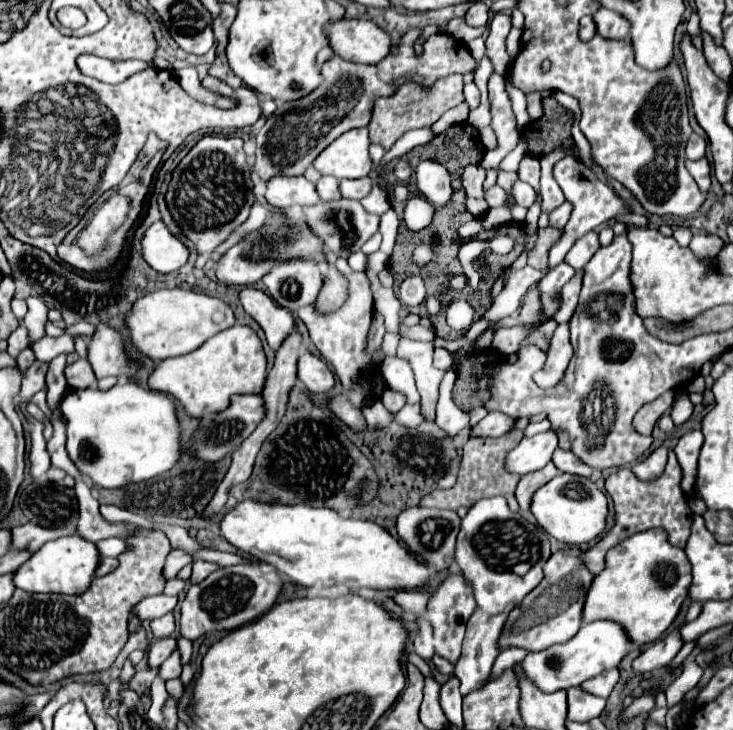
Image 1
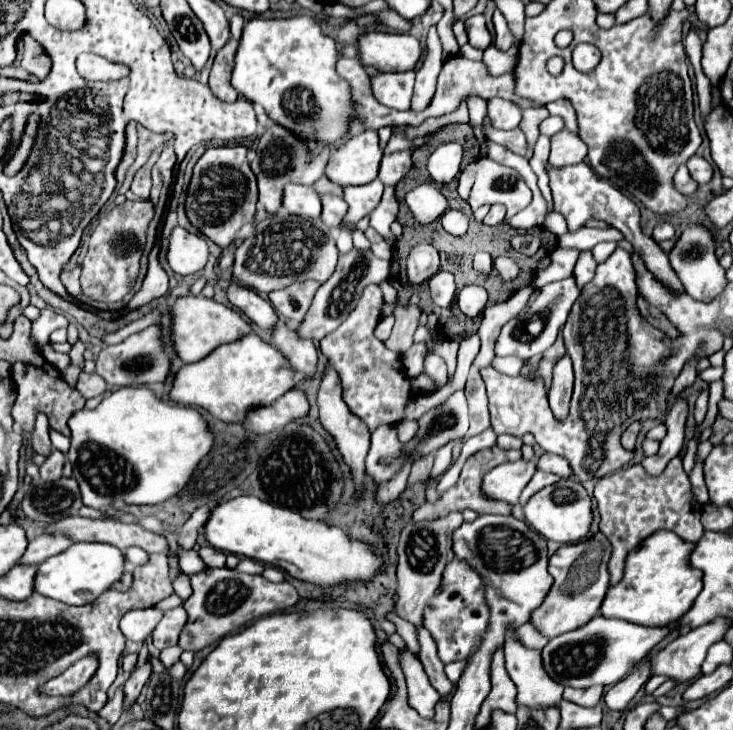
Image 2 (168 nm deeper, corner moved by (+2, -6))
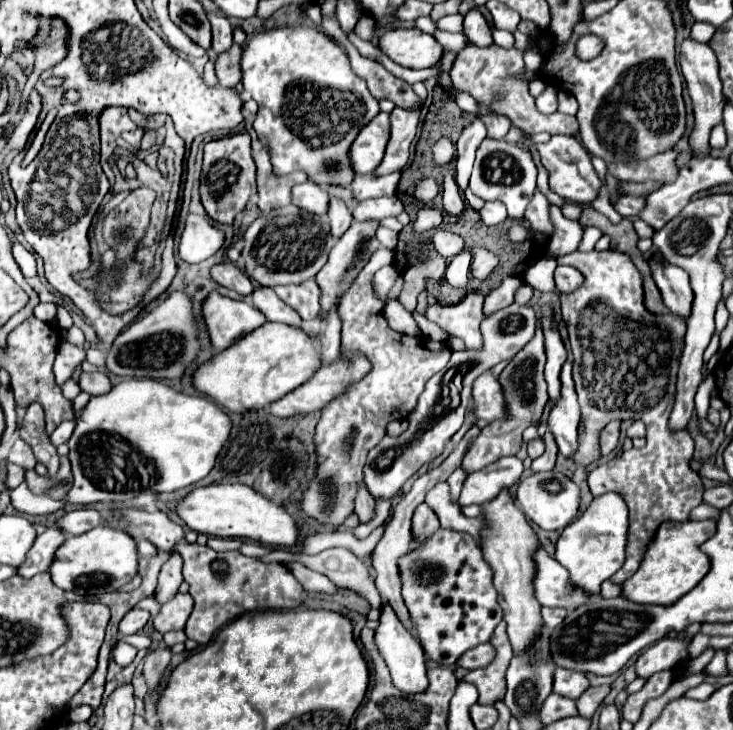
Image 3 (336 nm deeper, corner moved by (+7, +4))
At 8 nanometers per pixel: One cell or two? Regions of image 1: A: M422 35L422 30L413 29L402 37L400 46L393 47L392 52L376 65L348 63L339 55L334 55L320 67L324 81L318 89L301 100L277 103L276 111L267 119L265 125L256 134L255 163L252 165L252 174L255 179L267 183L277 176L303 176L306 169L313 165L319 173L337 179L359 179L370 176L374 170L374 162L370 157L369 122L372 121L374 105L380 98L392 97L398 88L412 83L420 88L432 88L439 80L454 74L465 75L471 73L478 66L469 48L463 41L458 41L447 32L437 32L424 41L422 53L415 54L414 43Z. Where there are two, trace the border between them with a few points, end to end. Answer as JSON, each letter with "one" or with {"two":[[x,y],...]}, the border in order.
{"A":{"two":[[367,128],[364,126],[356,127],[343,132],[312,164]]}}

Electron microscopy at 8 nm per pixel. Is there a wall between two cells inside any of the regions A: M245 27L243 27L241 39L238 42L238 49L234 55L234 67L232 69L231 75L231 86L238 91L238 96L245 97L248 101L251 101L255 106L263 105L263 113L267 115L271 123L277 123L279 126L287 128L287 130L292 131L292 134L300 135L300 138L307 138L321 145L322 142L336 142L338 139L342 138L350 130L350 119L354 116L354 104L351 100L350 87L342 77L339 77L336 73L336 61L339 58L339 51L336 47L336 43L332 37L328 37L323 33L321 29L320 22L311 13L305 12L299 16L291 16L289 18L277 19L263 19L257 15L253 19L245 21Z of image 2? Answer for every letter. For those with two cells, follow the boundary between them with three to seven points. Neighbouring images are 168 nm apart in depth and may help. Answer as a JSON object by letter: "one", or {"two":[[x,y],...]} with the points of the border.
{"A":"one"}

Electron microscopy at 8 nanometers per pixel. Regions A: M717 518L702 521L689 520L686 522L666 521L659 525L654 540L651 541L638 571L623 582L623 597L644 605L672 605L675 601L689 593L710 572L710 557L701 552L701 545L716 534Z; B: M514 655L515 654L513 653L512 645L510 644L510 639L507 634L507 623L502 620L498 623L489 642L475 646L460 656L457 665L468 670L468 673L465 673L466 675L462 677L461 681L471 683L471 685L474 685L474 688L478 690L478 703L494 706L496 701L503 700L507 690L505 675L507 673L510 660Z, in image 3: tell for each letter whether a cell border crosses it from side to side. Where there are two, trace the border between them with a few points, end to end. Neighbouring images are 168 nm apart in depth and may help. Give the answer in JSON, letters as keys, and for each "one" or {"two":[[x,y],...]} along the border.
{"A":"one","B":{"two":[[489,641],[494,647],[493,658],[487,665],[468,670]]}}

